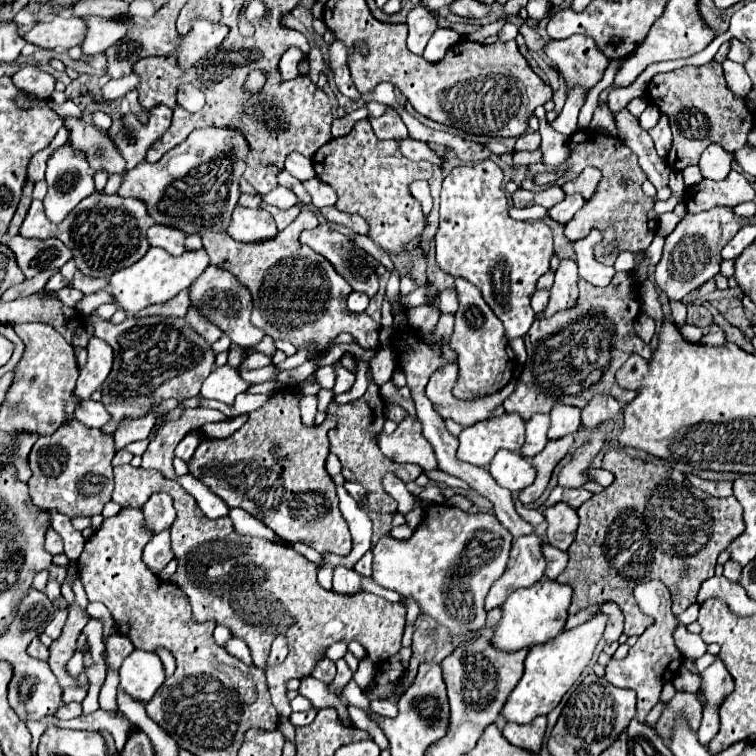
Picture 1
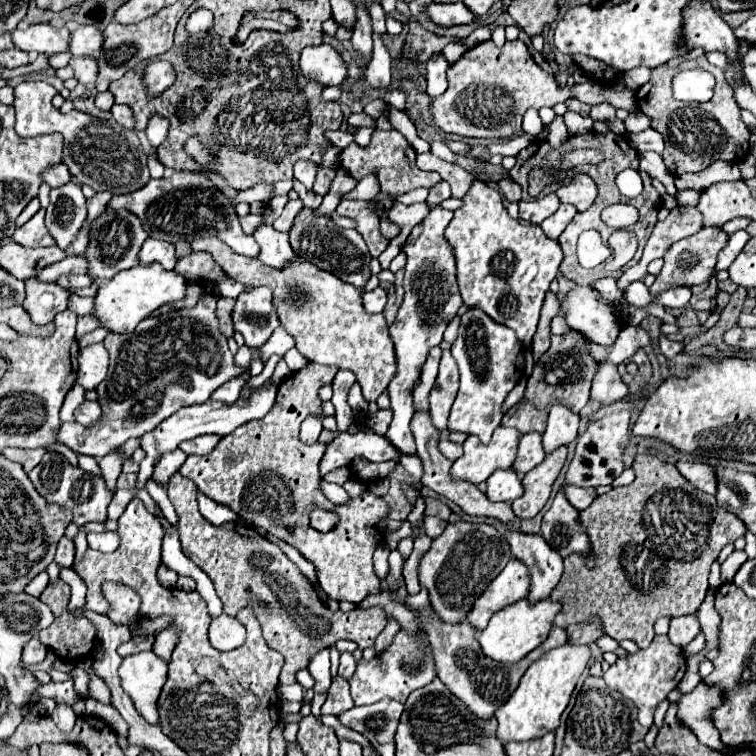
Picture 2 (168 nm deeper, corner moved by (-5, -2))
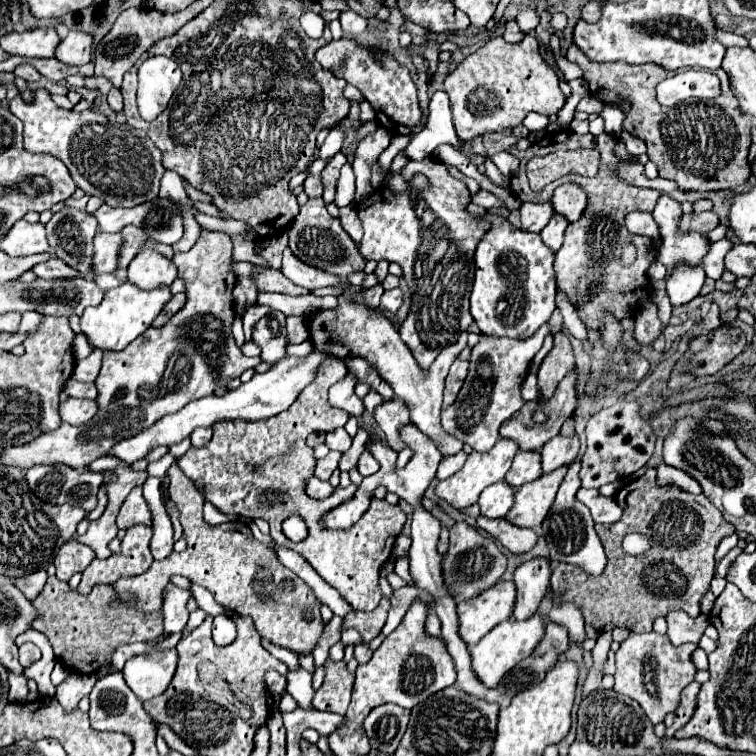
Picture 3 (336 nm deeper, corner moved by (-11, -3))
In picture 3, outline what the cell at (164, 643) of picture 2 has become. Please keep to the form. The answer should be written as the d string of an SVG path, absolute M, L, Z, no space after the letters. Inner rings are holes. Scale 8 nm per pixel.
M195 610L195 612L191 612L191 616L189 616L189 622L187 622L187 626L185 626L185 630L181 632L181 636L185 638L187 634L191 634L197 626L201 626L201 622L203 622L203 618L205 618L207 614L203 612L203 610Z

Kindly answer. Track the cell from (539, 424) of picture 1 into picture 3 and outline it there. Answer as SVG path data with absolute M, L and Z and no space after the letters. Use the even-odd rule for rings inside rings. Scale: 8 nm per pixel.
M519 450L513 458L513 466L507 472L505 482L509 482L511 486L519 488L535 478L541 476L541 458L539 458L539 450Z

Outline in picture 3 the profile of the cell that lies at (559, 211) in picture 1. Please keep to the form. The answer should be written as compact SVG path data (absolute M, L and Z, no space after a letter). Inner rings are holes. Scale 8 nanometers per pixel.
M555 214L551 218L551 222L545 226L545 230L541 232L541 238L547 246L551 246L553 250L559 250L563 246L563 238L565 238L565 230L569 226L569 220L563 218L563 214Z

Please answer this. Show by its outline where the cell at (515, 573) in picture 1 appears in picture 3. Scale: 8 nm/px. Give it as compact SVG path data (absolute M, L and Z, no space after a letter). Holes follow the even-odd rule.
M501 580L471 602L459 602L459 634L467 644L477 644L495 624L507 620L515 608L515 582Z

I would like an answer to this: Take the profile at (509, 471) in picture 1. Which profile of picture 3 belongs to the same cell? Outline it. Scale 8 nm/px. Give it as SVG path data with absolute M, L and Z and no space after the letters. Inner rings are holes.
M495 482L487 486L479 496L481 514L487 518L503 518L515 502L515 488L507 482Z

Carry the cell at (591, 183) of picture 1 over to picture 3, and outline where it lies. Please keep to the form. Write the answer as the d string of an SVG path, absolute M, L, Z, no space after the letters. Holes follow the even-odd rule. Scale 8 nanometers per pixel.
M567 182L555 190L551 204L553 204L555 212L559 212L565 218L569 218L571 222L575 222L581 218L583 210L587 208L587 192L579 184Z

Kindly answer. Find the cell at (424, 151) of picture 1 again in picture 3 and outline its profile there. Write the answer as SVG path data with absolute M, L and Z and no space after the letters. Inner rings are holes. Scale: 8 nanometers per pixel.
M479 190L477 194L471 194L471 202L477 204L477 206L483 206L483 208L487 208L487 210L495 208L497 204L503 206L503 202L501 202L497 196L493 196L491 192L487 192L487 190Z

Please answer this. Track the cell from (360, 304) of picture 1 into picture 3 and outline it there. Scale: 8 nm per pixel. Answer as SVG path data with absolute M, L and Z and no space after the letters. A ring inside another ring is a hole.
M393 288L393 290L383 292L383 296L381 296L381 306L379 306L379 308L389 310L389 312L395 314L399 306L401 306L401 290L399 290L399 288Z

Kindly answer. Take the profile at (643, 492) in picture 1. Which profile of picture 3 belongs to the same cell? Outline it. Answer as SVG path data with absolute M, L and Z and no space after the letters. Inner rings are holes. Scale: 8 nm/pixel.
M647 466L645 474L637 480L623 486L617 496L617 504L623 508L621 520L615 524L595 524L595 530L605 546L607 552L607 566L601 576L589 576L587 572L579 570L571 564L559 564L553 570L551 576L551 592L553 592L553 604L559 606L563 602L575 604L585 624L593 626L599 634L613 630L615 626L623 626L631 632L643 634L653 630L653 620L659 616L667 616L671 610L685 610L689 616L701 614L701 598L711 586L711 580L715 576L715 552L719 542L735 532L735 526L731 526L723 514L707 500L705 494L691 494L687 490L681 490L677 486L659 486L657 474L653 466ZM631 532L639 532L651 538L651 548L639 556L629 556L623 552L623 538Z

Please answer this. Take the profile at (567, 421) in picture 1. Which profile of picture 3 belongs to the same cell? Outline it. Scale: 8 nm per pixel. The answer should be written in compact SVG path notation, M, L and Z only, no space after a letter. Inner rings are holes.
M557 434L555 438L551 438L543 448L541 448L541 464L543 464L543 474L563 466L563 464L571 464L577 454L579 454L579 436L561 436Z

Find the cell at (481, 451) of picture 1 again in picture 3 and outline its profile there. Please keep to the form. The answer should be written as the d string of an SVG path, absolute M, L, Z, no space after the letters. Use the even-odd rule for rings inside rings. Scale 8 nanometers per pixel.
M499 438L497 444L495 444L489 452L483 452L483 454L481 454L481 452L475 452L475 450L473 450L473 452L469 454L465 466L463 466L457 474L453 474L451 478L447 478L447 480L443 480L443 482L437 484L437 496L443 498L443 500L447 500L451 506L455 506L455 508L459 508L459 510L475 504L477 498L479 498L479 494L481 494L489 484L499 482L499 480L505 478L507 470L511 468L511 460L513 460L513 456L515 456L517 452L519 452L517 442L515 442L515 440L509 440L509 438Z

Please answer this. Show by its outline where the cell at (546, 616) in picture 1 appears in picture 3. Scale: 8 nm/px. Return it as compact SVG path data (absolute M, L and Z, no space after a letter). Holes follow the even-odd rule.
M535 614L527 620L509 618L509 620L499 622L481 642L471 646L469 652L473 658L473 670L483 680L483 684L485 686L497 686L499 678L505 672L509 672L517 662L531 656L531 652L535 650L535 646L541 642L541 638L545 634L545 626L547 626L547 620L541 614Z

